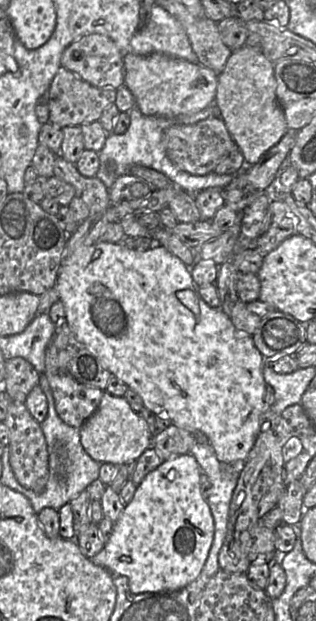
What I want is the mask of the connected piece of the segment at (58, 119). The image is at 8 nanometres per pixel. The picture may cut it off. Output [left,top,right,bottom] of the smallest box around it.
[47,66,117,128]

